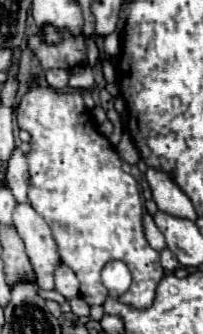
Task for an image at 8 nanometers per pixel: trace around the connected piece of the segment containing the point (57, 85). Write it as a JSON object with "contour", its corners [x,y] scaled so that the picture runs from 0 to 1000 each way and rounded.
{"contour":[[[246,207],[246,213],[227,213],[227,249],[256,266],[286,266],[286,272],[325,266],[325,254],[335,254],[335,213],[315,213],[315,207]]]}

